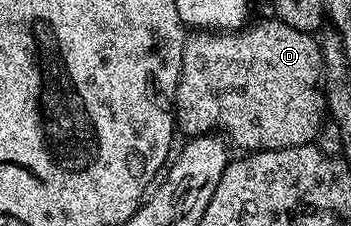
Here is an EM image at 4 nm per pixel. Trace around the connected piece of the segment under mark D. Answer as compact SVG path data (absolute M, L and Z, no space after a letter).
M277 19L270 21L258 21L247 24L241 31L198 31L187 36L184 55L182 56L182 74L178 80L178 96L174 98L176 110L176 125L179 130L186 132L187 138L200 137L221 131L223 134L231 133L238 137L240 144L246 151L261 151L263 149L283 149L284 147L296 147L297 145L309 145L317 142L318 132L327 120L325 91L322 88L322 46L319 38L312 33L296 31L294 27L288 27L288 23Z

